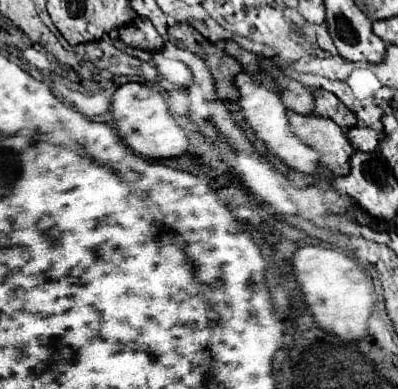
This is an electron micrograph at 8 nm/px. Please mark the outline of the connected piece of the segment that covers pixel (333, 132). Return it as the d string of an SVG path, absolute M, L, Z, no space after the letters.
M288 113L292 133L322 155L322 163L336 175L350 173L350 157L354 153L346 133L332 121L316 115Z

